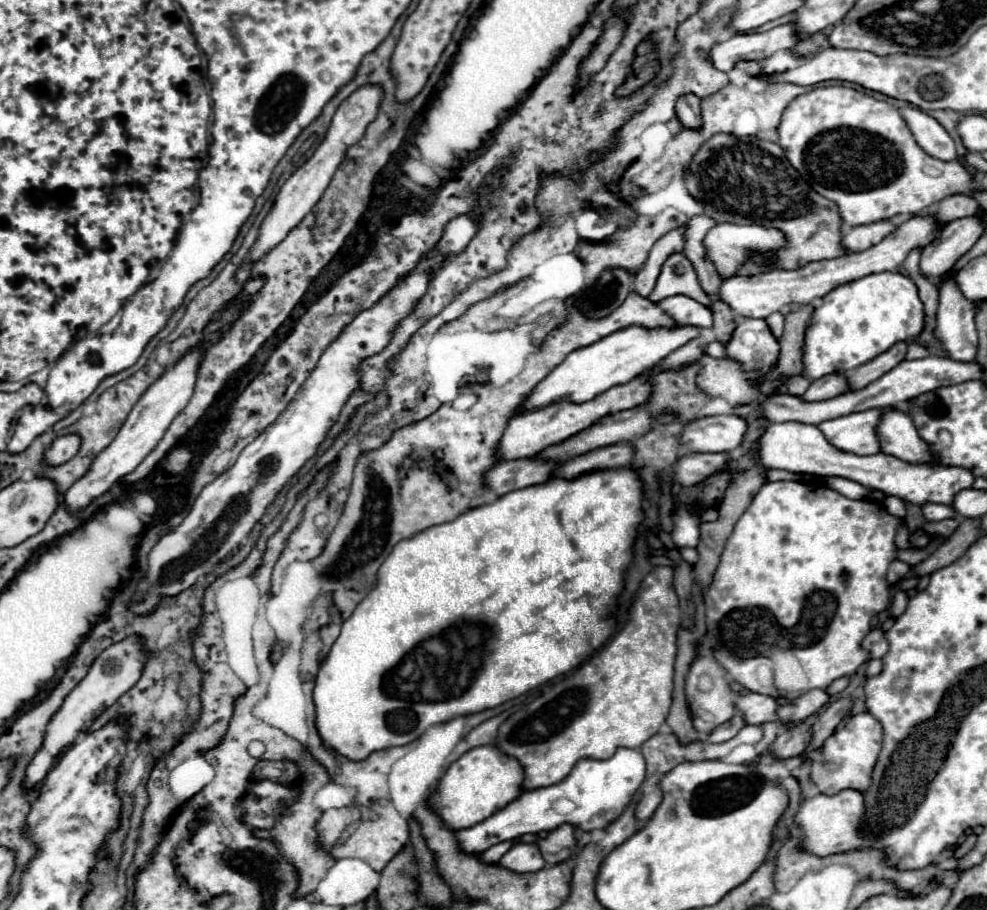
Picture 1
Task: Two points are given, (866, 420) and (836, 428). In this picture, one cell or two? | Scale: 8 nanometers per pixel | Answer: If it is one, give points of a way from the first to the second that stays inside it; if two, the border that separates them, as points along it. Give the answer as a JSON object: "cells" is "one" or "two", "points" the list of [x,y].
{"cells":"one","points":[[851,423]]}

